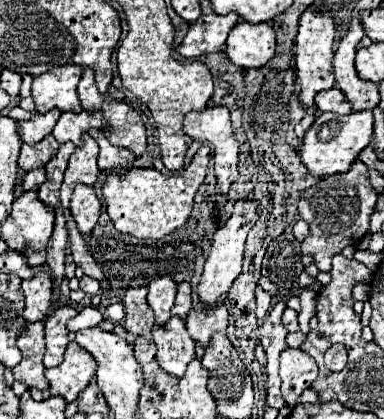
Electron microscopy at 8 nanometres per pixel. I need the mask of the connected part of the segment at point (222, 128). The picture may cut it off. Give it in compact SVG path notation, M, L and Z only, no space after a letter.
M211 106L201 112L189 112L183 122L183 132L193 140L211 144L217 188L225 194L237 180L237 154L239 144L235 140L229 110L225 106Z

